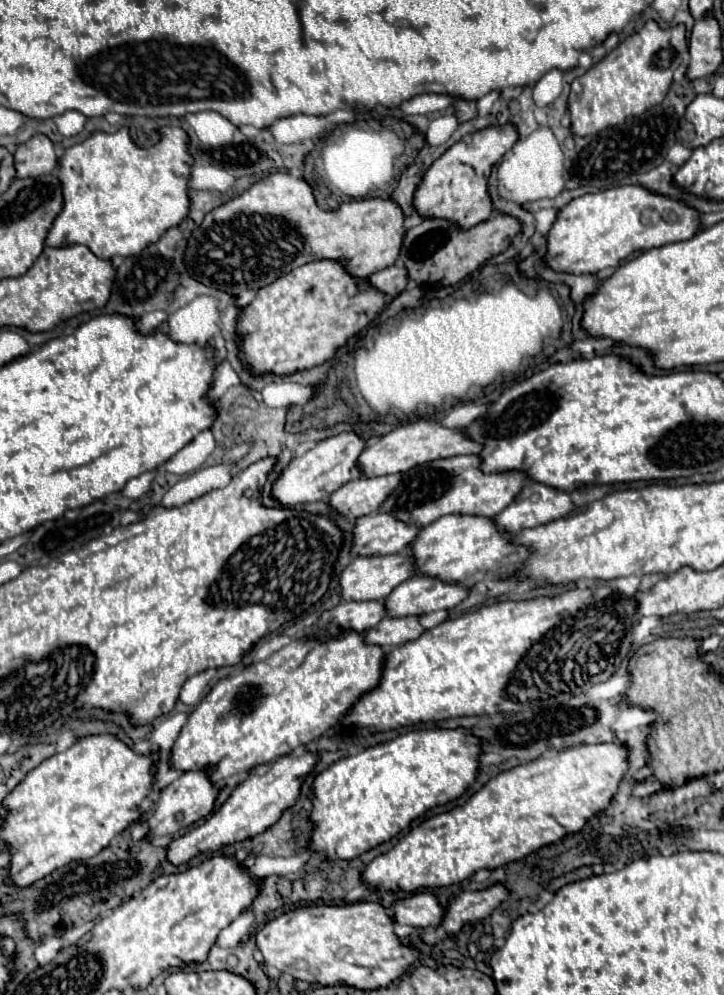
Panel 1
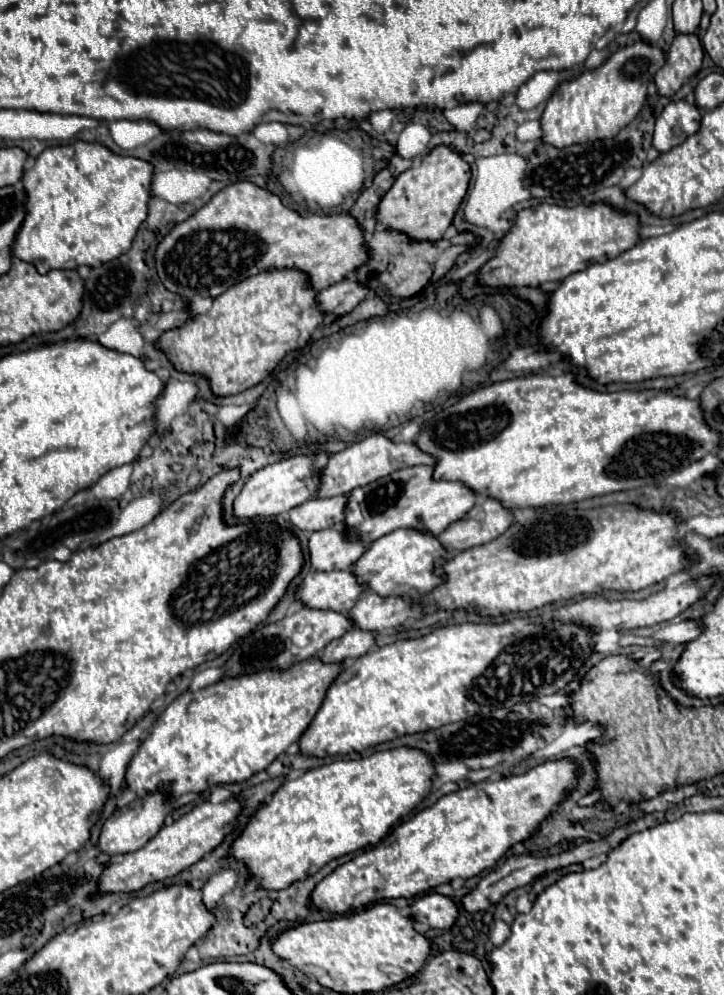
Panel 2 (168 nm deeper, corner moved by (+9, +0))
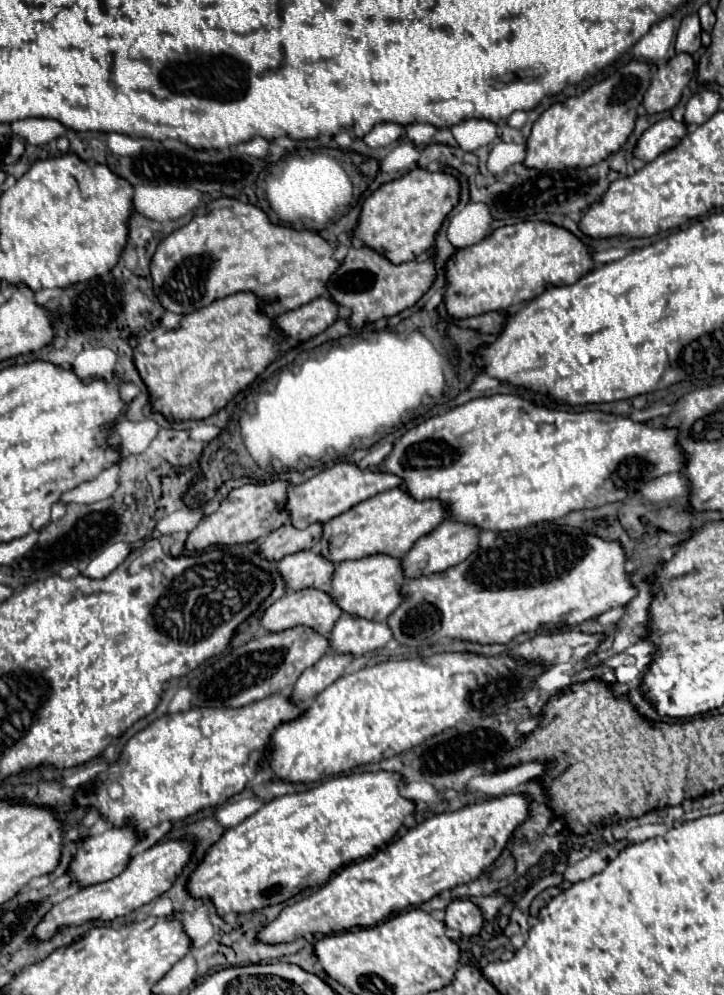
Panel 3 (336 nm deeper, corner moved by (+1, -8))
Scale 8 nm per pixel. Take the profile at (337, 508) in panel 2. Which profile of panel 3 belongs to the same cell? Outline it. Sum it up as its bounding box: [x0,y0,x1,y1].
[259,523,321,561]

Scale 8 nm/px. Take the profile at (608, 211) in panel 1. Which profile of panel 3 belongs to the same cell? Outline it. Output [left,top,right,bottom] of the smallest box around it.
[443,221,595,319]

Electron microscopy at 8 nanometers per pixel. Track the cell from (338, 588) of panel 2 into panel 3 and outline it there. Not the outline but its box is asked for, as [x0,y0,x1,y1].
[259,589,341,635]

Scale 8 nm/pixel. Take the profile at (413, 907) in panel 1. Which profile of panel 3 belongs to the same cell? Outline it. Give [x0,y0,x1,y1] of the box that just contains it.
[445,899,483,935]

